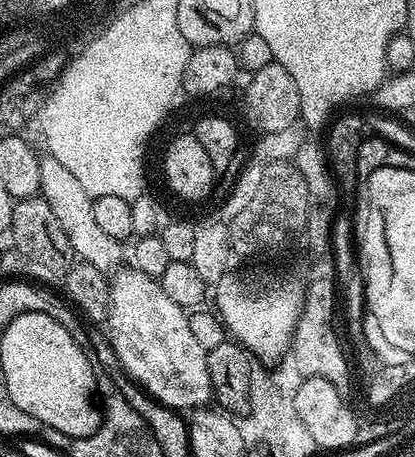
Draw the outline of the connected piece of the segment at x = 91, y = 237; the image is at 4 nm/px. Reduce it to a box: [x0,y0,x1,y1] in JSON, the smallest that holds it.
[40,154,124,273]

